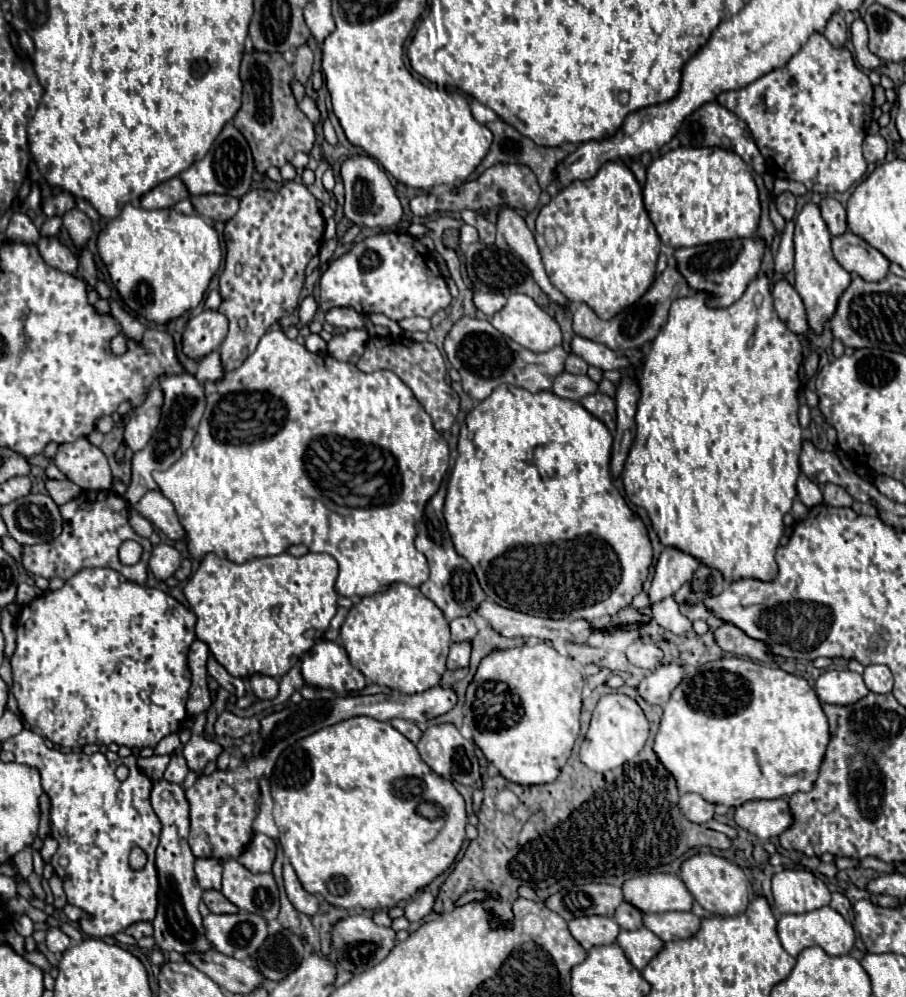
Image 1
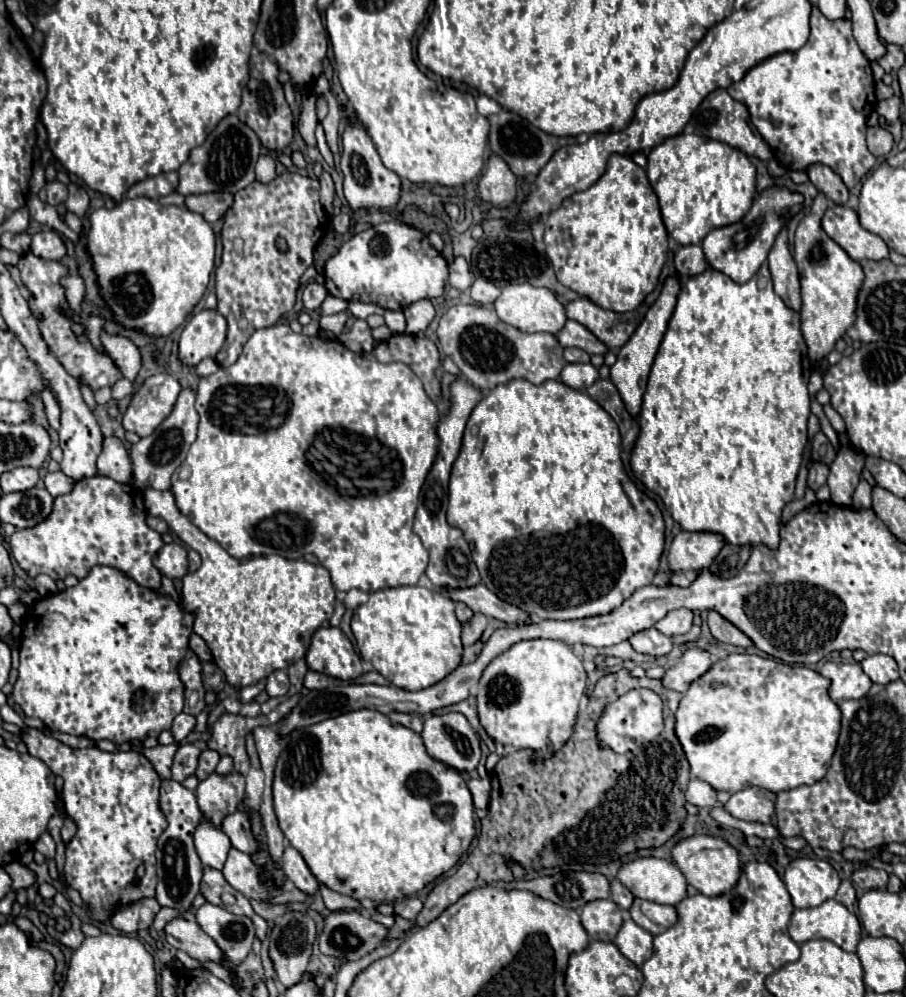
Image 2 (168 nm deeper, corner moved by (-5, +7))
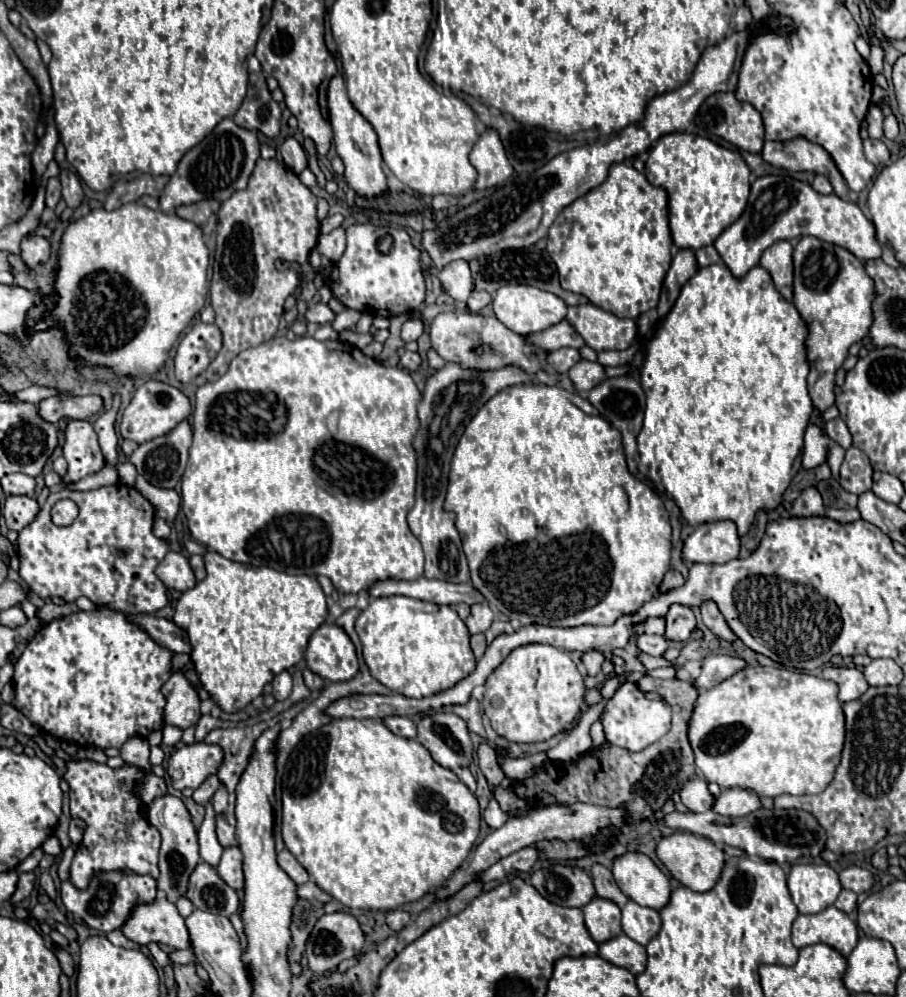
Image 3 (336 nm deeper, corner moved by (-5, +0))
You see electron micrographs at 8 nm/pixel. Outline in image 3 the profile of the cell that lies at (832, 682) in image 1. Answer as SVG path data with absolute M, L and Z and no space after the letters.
M825 667L821 671L823 679L835 681L839 685L839 701L847 703L853 699L859 699L867 689L867 681L861 673L861 669L849 669L849 667Z

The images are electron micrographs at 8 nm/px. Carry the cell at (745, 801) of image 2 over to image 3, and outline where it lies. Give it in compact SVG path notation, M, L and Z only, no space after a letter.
M723 789L721 795L715 799L713 811L727 817L741 817L757 811L761 807L759 797L747 789Z

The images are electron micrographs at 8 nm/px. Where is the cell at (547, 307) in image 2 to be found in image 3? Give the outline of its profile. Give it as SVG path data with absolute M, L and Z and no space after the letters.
M531 285L501 287L495 293L491 305L493 305L495 317L505 327L509 327L513 333L519 333L519 335L531 335L537 331L545 331L551 325L557 325L559 321L563 321L567 315L567 305L563 303L563 299L559 299L557 295L553 295L549 291L541 291L537 287L531 287Z

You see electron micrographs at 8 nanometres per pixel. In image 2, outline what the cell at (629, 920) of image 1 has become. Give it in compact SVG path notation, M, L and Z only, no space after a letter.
M617 878L609 880L609 886L611 886L611 900L613 900L615 904L619 904L623 910L627 910L629 904L633 902L633 894L631 894Z

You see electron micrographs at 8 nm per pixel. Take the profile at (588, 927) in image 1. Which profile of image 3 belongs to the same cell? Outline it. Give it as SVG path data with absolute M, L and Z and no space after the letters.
M595 897L583 907L585 927L595 943L605 943L623 933L621 929L621 909L607 899Z

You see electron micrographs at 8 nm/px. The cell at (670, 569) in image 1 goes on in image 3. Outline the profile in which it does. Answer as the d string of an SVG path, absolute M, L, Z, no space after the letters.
M731 521L699 525L683 543L681 559L693 563L727 563L739 553L737 527Z

